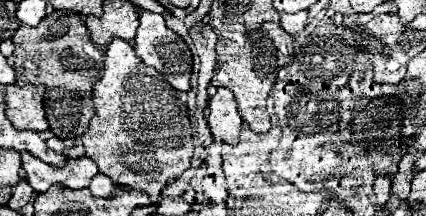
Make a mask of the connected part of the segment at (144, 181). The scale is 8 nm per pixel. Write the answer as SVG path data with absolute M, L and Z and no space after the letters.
M115 39L107 45L103 77L93 87L93 107L95 115L81 141L85 147L85 155L93 159L99 171L109 175L115 185L141 189L151 199L155 199L171 179L179 177L189 167L189 159L193 157L193 125L187 111L187 93L173 89L159 71L141 63L141 59L133 53L131 43Z

